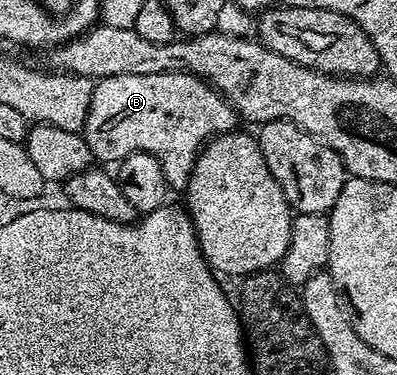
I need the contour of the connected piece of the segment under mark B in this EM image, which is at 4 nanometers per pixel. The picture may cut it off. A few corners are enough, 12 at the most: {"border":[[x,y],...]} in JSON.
{"border":[[189,72],[95,81],[82,135],[115,165],[149,152],[187,189],[232,105]]}

